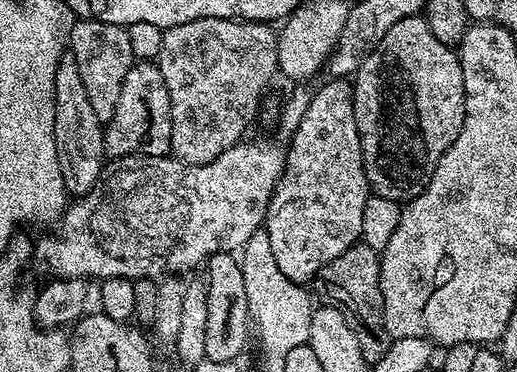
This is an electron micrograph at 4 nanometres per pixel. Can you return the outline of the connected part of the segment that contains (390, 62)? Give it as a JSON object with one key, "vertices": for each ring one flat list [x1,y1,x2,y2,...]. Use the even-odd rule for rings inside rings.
{"vertices":[[425,17,405,18,399,20,397,24,392,24,392,28,388,28,388,32,384,32,384,40,380,40,370,48,370,53,362,59,357,72,352,76,352,85,354,88,356,128,360,136,362,163,369,189,373,193,399,204,412,201,416,196,420,196,420,192,424,192,428,180,432,180,432,172,436,172,436,164,440,160,440,156,444,156,447,148,454,143,460,128,464,124,464,72,462,71,461,57,456,53,455,47,440,44,440,40,436,40,436,36,432,36,432,28,428,28]]}

